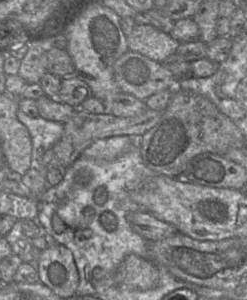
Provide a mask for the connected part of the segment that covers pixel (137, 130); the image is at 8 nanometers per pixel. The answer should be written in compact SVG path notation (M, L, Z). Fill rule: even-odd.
M75 108L73 115L63 124L64 131L60 140L53 146L53 151L66 169L70 167L94 141L113 136L141 137L148 130L153 128L160 120L163 111L147 109L140 115L133 117L118 117L108 113L93 114Z

